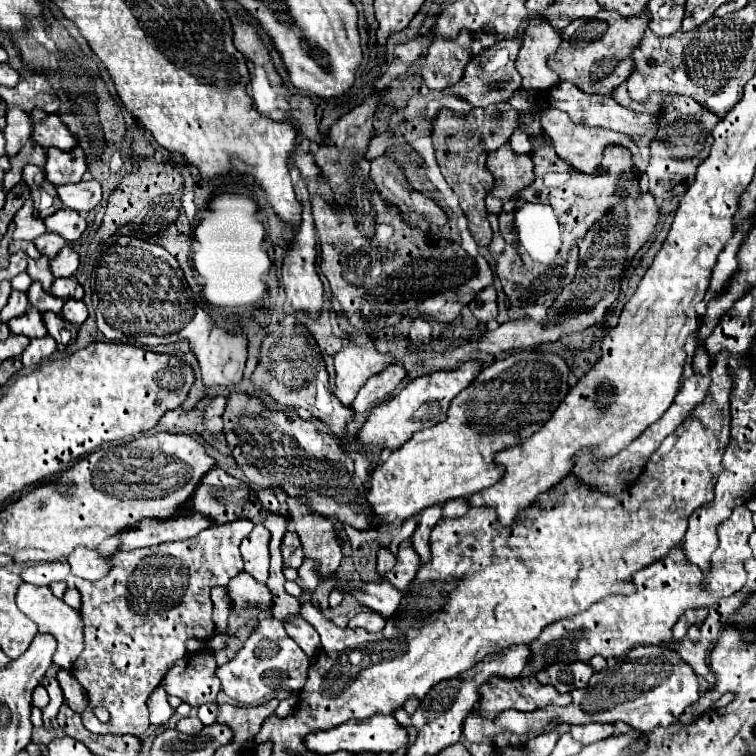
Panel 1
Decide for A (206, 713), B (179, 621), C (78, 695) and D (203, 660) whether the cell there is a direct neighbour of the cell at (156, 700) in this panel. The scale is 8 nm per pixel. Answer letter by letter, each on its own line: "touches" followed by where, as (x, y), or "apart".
A: apart
B: touches (147, 704)
C: apart
D: touches (164, 689)

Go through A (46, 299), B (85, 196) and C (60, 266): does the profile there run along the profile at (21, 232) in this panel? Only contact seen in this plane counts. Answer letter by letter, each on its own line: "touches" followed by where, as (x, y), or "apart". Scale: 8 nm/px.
A: apart
B: apart
C: apart

